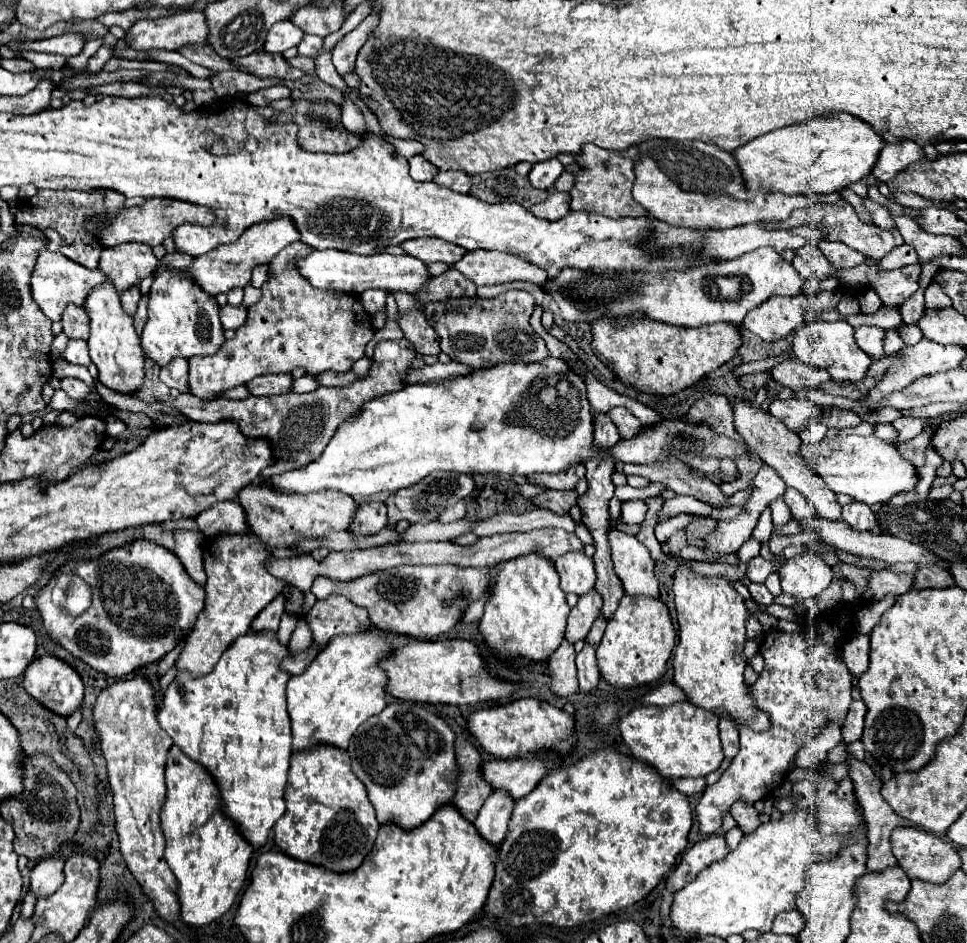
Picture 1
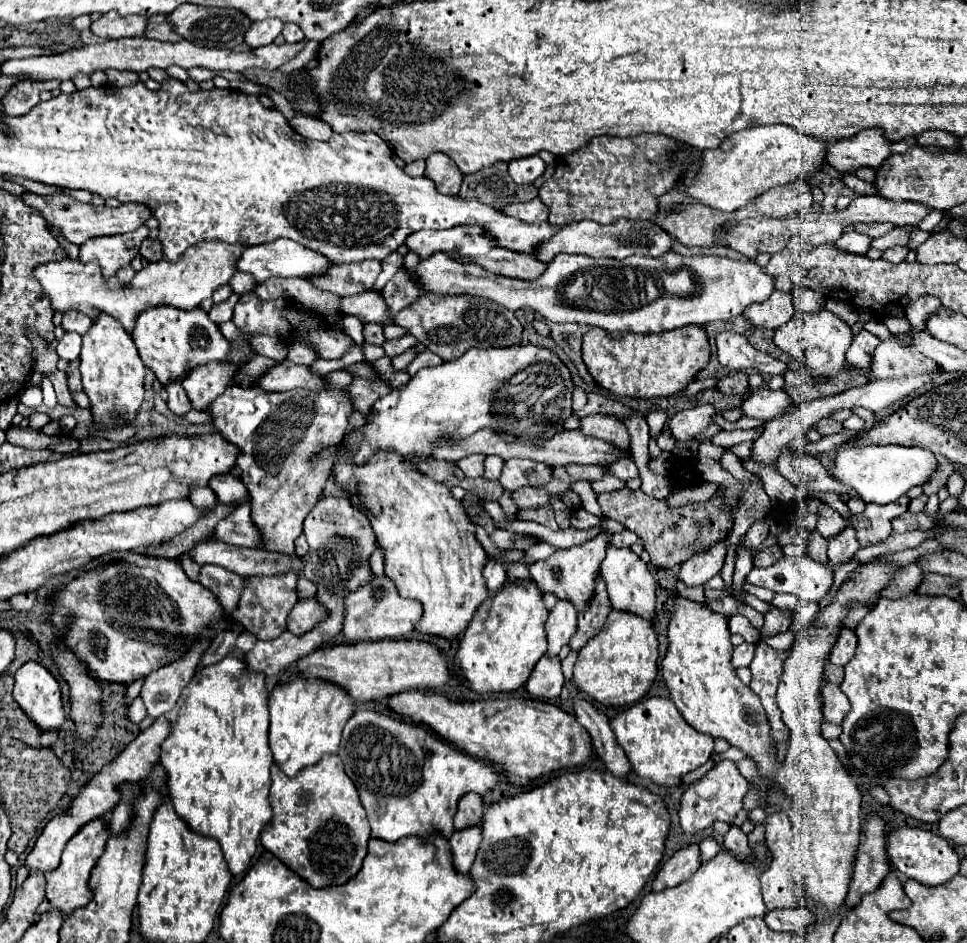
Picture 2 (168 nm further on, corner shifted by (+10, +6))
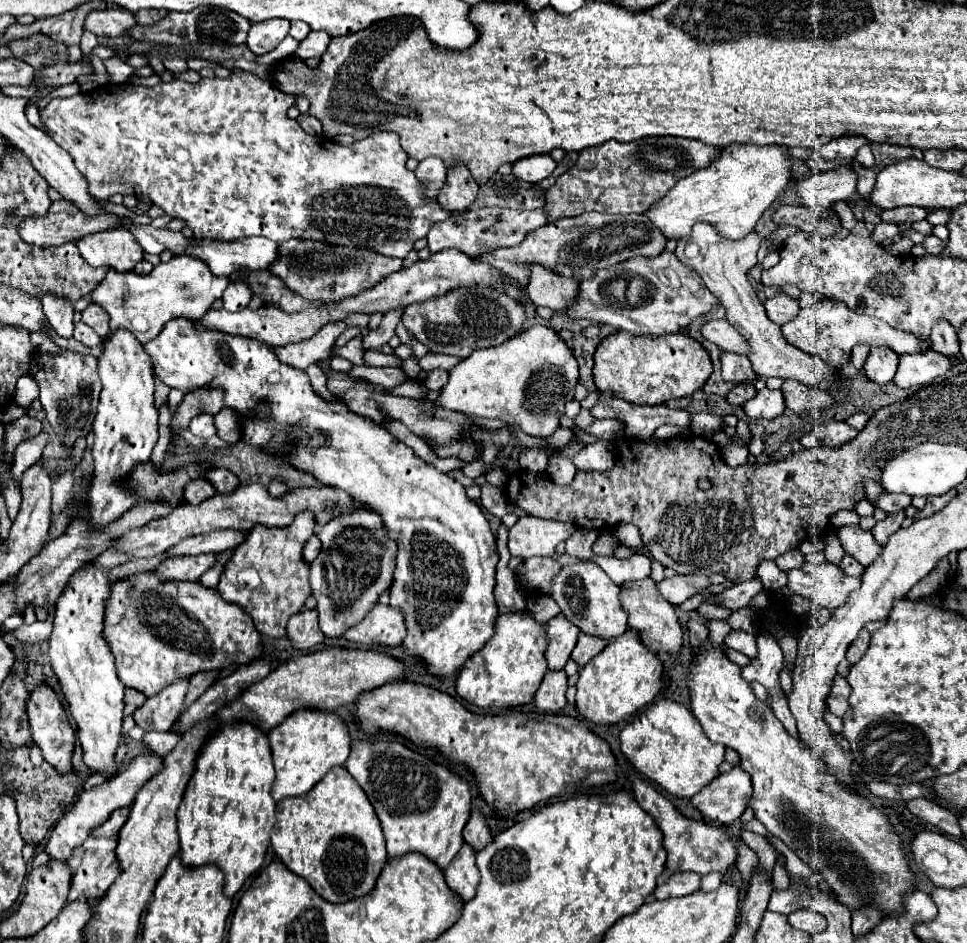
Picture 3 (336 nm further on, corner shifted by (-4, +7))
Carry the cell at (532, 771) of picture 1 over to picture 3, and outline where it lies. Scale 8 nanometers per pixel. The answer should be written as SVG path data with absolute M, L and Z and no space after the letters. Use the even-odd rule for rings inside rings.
M397 735L363 737L355 741L345 767L367 793L381 821L387 857L395 859L407 853L421 853L445 871L463 847L461 831L471 813L469 783L447 767L415 753L415 749Z

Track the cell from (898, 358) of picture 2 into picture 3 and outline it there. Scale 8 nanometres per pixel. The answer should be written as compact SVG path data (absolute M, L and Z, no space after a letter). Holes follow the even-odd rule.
M935 351L901 355L899 369L893 377L897 387L921 387L932 384L939 375L945 375L951 367L951 361Z

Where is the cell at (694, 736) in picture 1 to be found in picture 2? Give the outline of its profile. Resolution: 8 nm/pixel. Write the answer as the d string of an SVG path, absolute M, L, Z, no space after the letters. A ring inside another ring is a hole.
M643 698L633 706L623 708L611 720L611 730L617 736L617 744L625 750L633 770L641 778L649 778L663 786L677 786L683 774L699 768L713 754L713 738L689 726L671 698Z

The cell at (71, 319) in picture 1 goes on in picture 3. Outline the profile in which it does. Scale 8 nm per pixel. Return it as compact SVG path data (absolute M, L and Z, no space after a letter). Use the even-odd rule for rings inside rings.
M95 303L87 305L87 309L83 311L83 323L93 327L99 337L107 337L107 333L109 333L107 321L109 321L109 315L103 311L103 307L99 307Z

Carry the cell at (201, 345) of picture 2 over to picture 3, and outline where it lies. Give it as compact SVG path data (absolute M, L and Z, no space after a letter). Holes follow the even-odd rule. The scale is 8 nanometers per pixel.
M173 319L169 321L163 331L151 339L149 343L143 345L145 353L151 357L151 363L153 363L153 373L169 387L175 387L175 389L181 389L183 393L191 393L195 389L223 389L223 407L229 407L237 413L237 427L241 431L241 441L245 445L251 445L251 447L257 447L257 449L269 449L269 443L271 443L271 427L283 427L283 425L291 425L291 427L299 427L301 429L301 435L297 437L295 441L295 449L289 451L289 459L291 459L291 465L297 469L297 471L303 471L311 477L315 477L317 481L325 483L325 485L331 485L331 487L339 487L343 491L347 491L355 501L361 501L365 505L369 505L375 513L379 513L383 517L383 523L389 531L389 537L397 543L397 567L395 567L395 581L389 589L389 597L391 597L391 607L399 607L403 609L403 619L407 623L407 635L401 643L403 651L407 657L419 661L425 665L425 671L429 675L439 675L439 677L447 677L447 675L453 675L457 673L463 663L473 657L477 651L481 651L481 647L493 637L493 631L495 631L495 619L497 619L497 605L495 605L495 599L493 599L493 589L495 589L495 565L499 561L499 555L497 555L497 545L495 545L495 535L491 533L491 527L485 519L485 515L481 513L481 509L477 507L475 501L471 501L465 493L465 487L455 483L449 475L429 467L423 459L419 459L411 447L407 447L405 443L401 443L397 437L393 437L387 429L383 429L379 423L367 419L367 417L361 417L353 411L347 409L347 405L343 403L329 403L325 399L319 397L317 391L313 391L311 383L309 383L309 377L305 371L301 369L295 369L291 365L285 365L277 359L277 355L273 353L271 347L267 347L265 343L257 343L255 339L245 339L245 337L233 337L233 335L227 335L227 333L219 333L219 331L203 331L203 333L197 333L195 331L195 323L189 321L189 319ZM259 403L267 403L267 413L269 415L261 415L261 409L257 407ZM437 557L443 557L443 563L439 567L439 573L437 573Z

